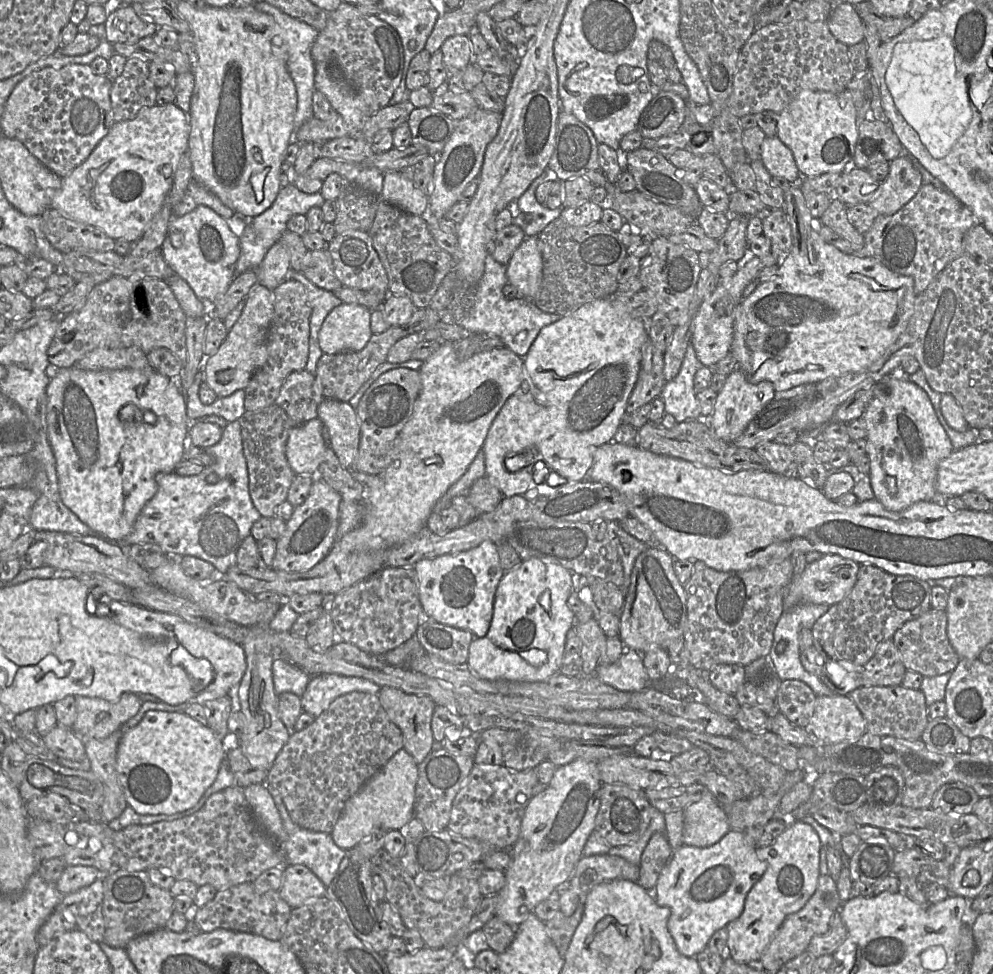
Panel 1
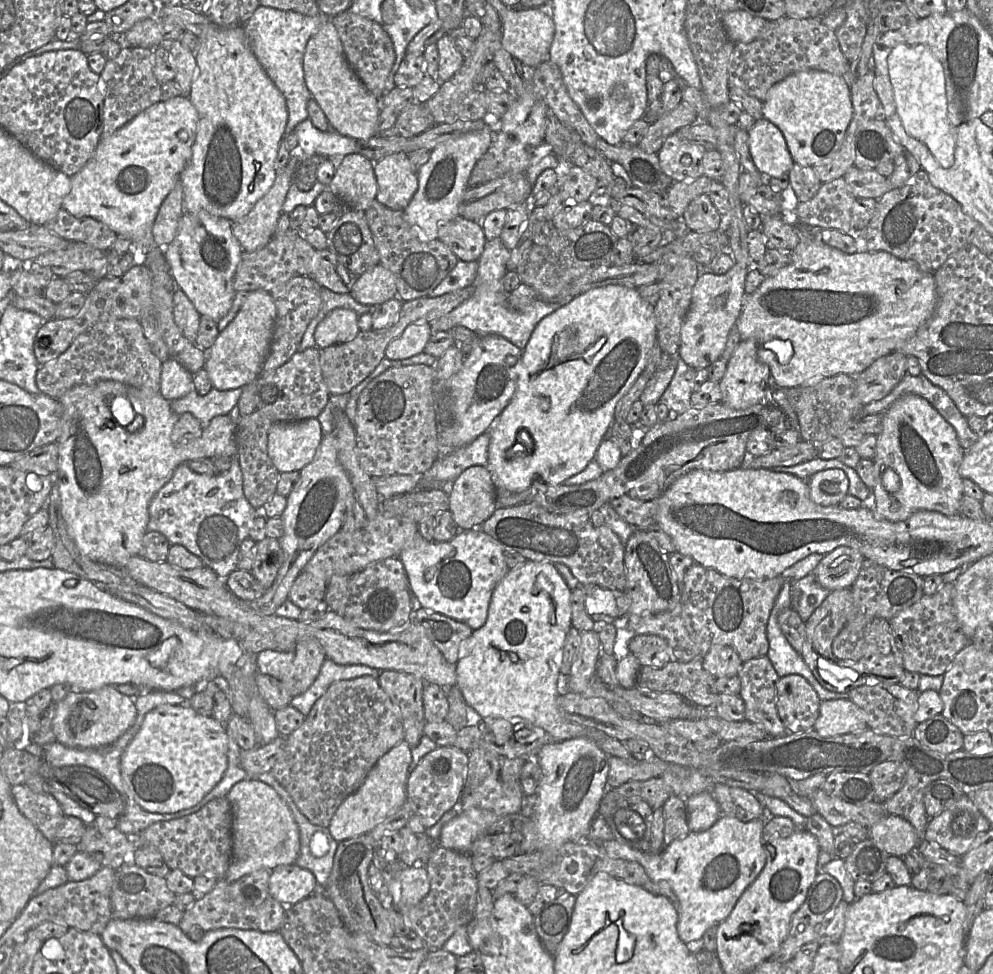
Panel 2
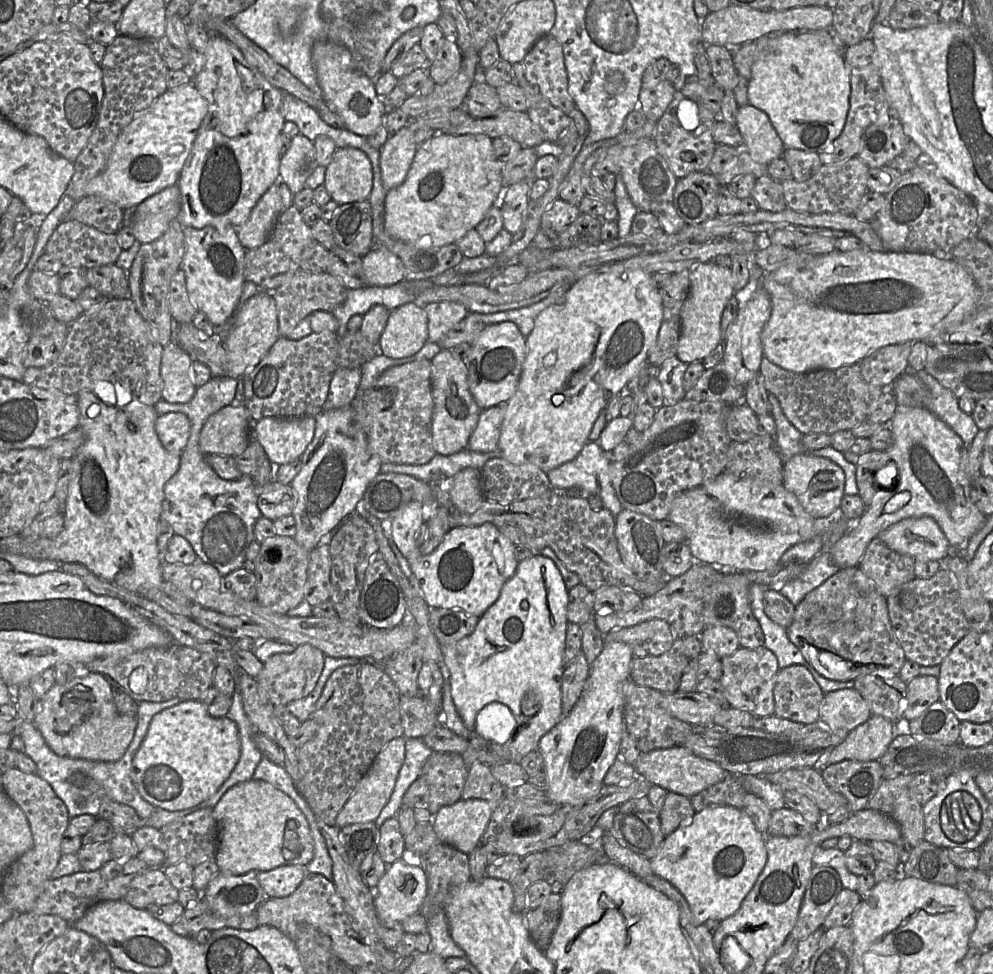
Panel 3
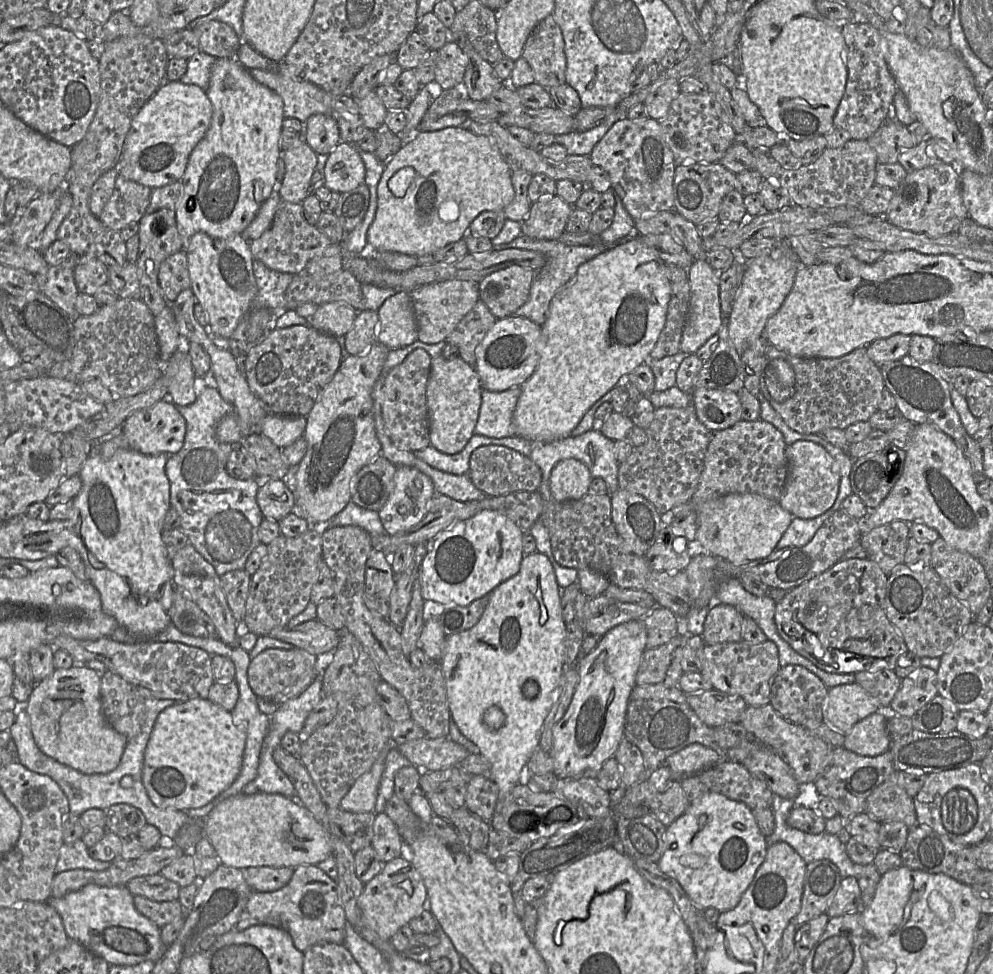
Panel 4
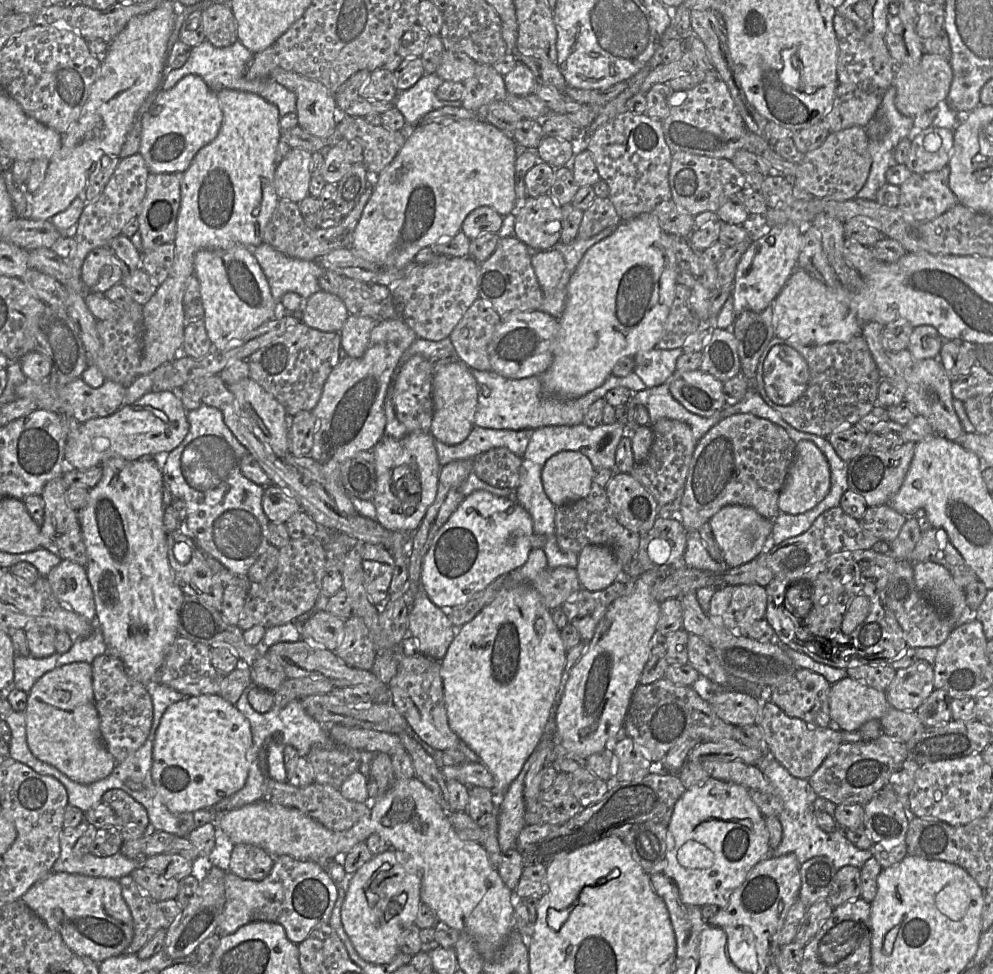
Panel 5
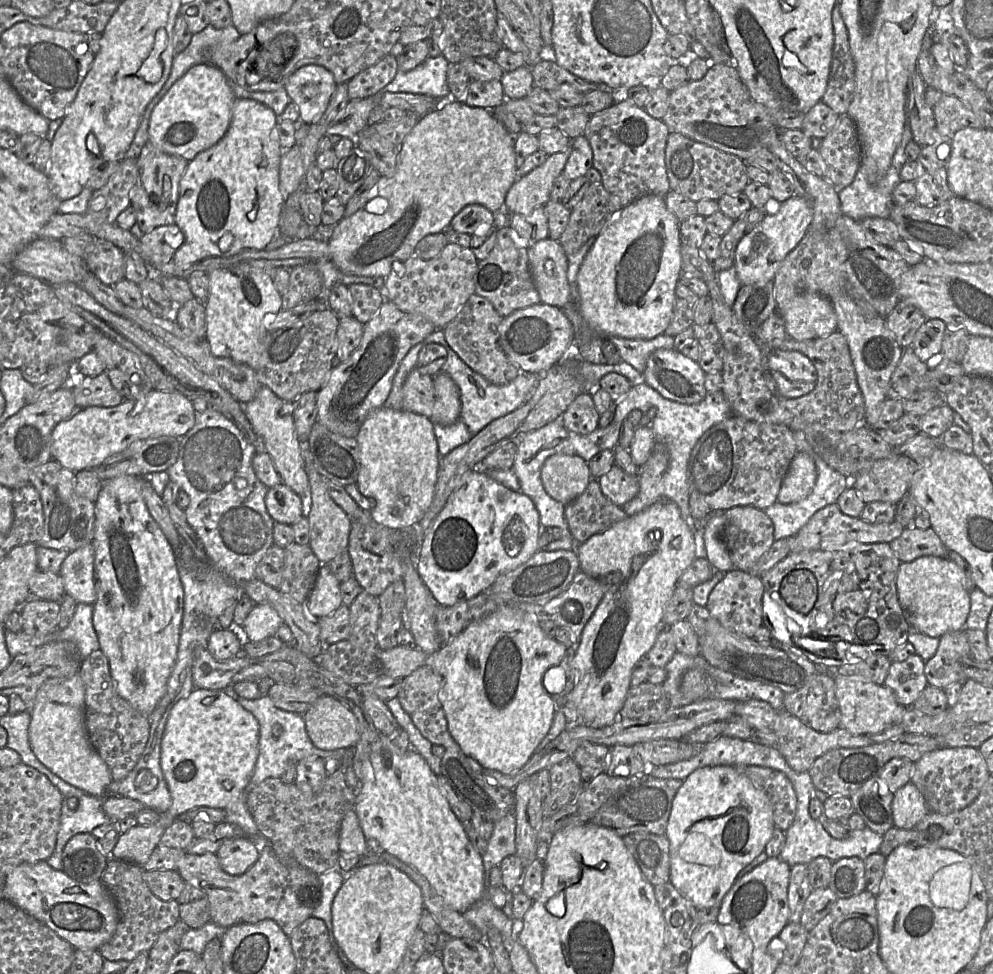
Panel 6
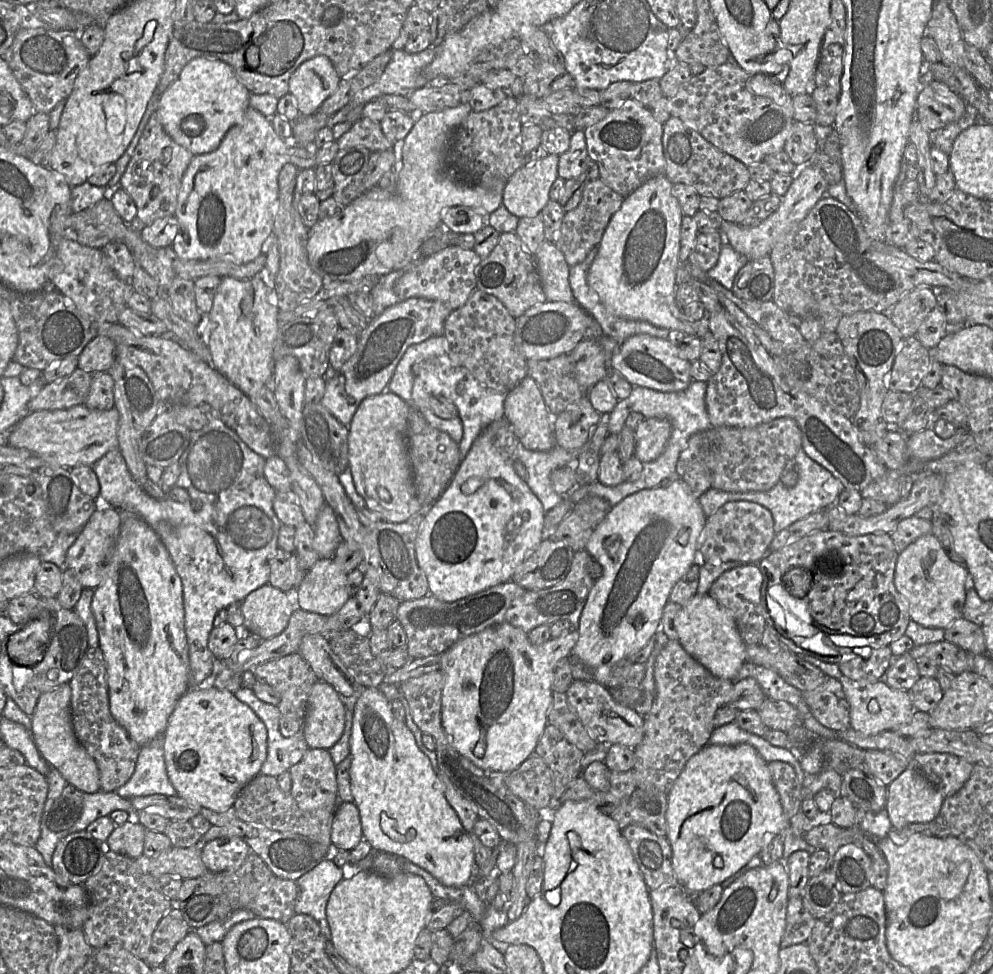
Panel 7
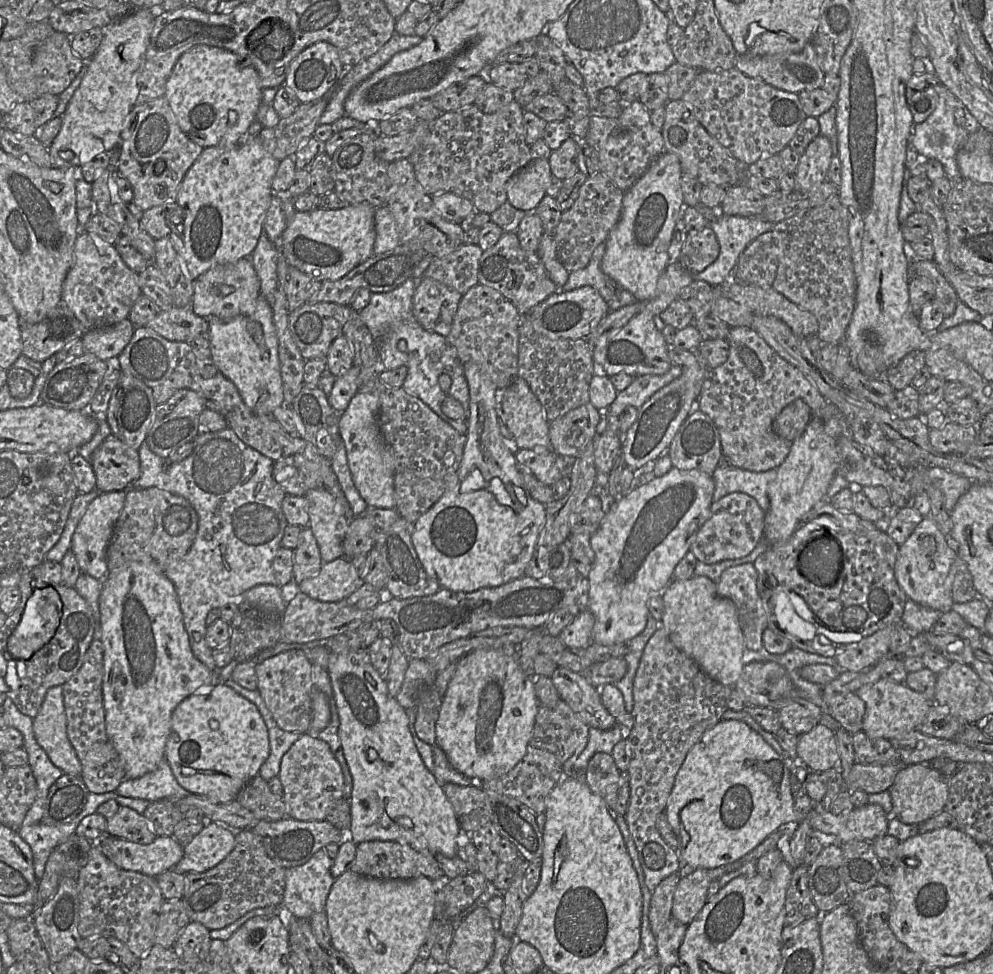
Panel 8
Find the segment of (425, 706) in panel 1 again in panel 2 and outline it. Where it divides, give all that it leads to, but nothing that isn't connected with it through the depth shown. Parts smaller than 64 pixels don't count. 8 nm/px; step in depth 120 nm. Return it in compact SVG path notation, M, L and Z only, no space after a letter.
M395 670L381 671L378 682L400 711L404 740L411 749L415 748L424 735L426 724L423 706L425 682L413 674Z

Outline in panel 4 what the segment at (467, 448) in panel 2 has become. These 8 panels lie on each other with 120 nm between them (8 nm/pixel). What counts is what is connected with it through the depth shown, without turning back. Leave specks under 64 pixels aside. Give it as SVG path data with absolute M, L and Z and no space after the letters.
M521 386L501 392L483 389L475 433L491 438L514 436L513 413L520 394Z

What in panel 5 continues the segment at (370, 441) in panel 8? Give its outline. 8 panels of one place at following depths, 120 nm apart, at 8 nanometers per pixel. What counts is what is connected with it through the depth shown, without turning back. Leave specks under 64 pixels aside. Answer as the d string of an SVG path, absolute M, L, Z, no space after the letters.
M407 433L401 439L383 436L373 447L377 487L371 500L376 510L376 521L393 532L414 533L427 508L433 503L441 465L434 437L427 433Z

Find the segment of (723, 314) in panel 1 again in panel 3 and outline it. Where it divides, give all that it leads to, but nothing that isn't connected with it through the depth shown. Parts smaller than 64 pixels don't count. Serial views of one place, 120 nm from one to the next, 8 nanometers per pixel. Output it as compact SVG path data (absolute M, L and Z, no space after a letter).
M707 262L690 269L690 291L681 311L681 333L676 353L679 360L687 364L702 361L722 342L721 317L734 294L731 267Z

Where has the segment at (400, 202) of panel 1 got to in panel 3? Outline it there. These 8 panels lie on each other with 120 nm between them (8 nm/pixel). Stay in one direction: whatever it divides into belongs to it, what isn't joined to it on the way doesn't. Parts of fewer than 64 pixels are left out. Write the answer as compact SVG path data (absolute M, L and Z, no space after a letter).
M410 119L398 132L391 134L380 149L381 178L386 191L405 181L418 147L416 131Z

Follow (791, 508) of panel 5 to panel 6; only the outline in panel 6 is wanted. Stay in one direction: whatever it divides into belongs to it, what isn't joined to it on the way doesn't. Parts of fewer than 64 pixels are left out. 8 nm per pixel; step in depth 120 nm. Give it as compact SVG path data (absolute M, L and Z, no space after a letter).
M797 451L792 459L777 495L777 502L791 504L806 498L813 490L817 478L813 459Z

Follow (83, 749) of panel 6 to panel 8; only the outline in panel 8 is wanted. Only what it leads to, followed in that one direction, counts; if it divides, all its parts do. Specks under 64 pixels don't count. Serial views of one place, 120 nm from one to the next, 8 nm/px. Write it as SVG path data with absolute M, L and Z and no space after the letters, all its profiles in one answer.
M61 685L47 690L32 728L37 743L56 767L66 774L81 776L81 762L67 736Z

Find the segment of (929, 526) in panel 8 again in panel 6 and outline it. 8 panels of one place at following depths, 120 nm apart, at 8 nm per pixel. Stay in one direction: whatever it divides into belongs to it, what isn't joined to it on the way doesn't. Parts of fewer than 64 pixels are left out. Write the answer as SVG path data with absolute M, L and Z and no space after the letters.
M922 556L910 562L901 562L897 572L897 592L911 629L940 638L946 633L966 628L970 596L963 585L963 573L954 561Z

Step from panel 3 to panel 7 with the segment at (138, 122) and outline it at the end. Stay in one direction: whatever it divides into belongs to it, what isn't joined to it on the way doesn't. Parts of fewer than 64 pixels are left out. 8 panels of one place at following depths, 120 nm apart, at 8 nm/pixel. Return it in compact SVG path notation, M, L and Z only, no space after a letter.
M205 57L189 61L179 77L161 94L156 114L165 132L193 155L215 151L229 129L242 122L249 105L250 92L239 82L234 70L227 63Z

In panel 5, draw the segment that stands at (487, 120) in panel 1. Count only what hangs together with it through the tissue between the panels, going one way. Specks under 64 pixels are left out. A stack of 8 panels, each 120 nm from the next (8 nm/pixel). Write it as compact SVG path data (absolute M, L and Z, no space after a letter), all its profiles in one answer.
M447 119L417 126L411 132L406 126L404 132L407 139L403 148L376 177L371 197L353 232L350 247L360 257L379 265L405 267L422 248L454 237L465 218L479 207L490 207L502 217L514 214L518 145L511 134L477 119Z

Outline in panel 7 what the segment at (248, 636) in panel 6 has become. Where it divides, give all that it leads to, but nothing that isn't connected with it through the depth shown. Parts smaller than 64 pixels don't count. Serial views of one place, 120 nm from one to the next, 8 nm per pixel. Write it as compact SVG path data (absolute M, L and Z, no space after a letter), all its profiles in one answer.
M268 583L242 600L243 631L261 641L280 634L295 610L294 600Z

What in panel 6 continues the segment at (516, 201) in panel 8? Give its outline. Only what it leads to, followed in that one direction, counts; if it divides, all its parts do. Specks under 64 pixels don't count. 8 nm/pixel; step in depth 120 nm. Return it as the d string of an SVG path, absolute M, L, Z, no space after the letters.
M571 144L563 152L549 155L546 161L519 177L506 194L505 209L510 214L530 215L549 200L555 180L563 174L571 153Z

